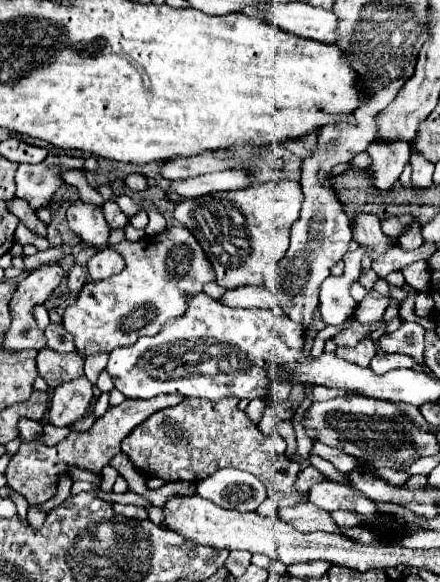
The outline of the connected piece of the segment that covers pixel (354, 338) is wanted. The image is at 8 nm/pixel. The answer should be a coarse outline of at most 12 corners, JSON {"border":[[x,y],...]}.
{"border":[[351,320],[331,340],[337,346],[357,346],[367,334],[385,326],[385,320],[361,324]]}

